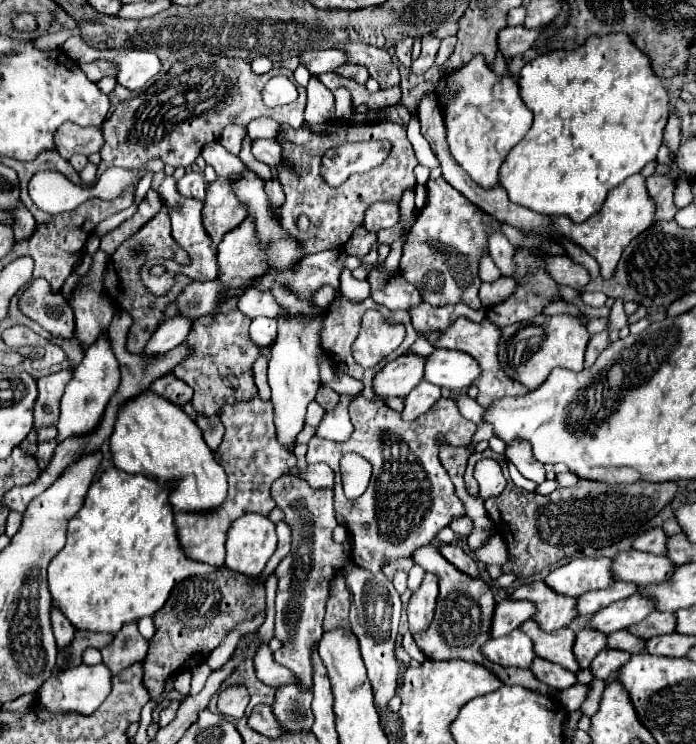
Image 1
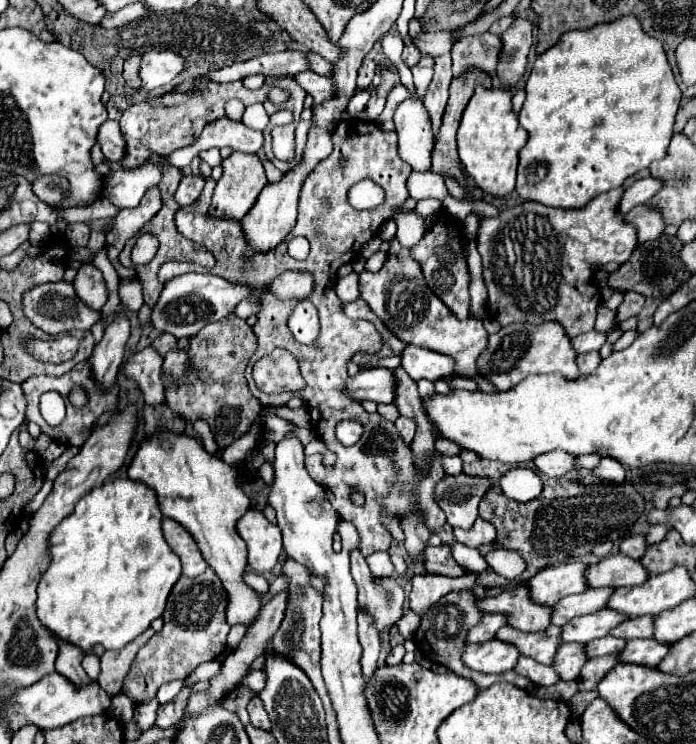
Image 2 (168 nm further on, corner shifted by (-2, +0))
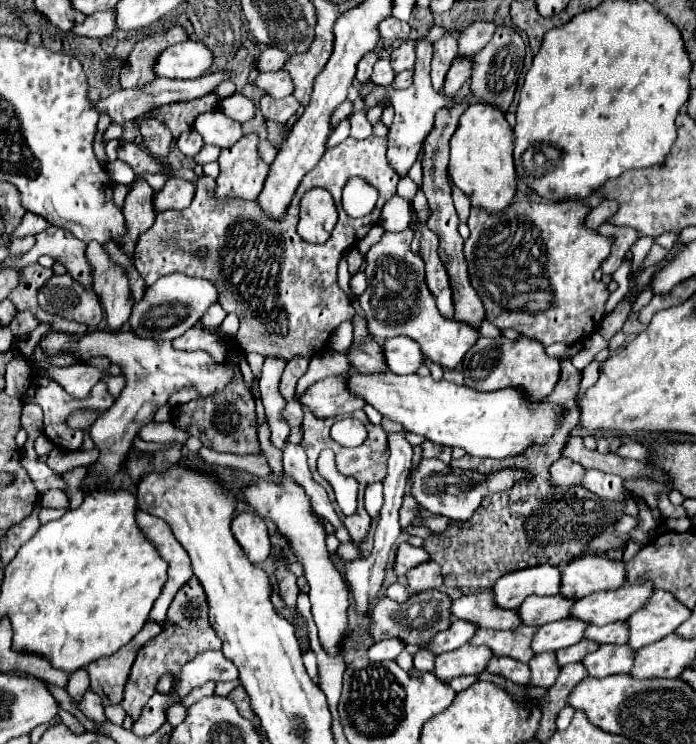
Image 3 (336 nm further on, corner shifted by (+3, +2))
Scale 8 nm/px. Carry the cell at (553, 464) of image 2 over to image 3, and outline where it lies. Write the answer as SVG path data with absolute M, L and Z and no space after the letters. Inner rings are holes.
M560 457L558 461L554 461L550 473L552 473L552 479L556 483L560 483L562 487L568 487L568 485L576 485L576 483L582 481L584 467L574 463L574 461L570 461L568 457Z

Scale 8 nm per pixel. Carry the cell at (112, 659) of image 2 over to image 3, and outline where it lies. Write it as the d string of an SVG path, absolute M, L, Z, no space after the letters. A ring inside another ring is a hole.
M148 621L142 627L142 631L134 637L134 641L130 641L128 645L118 649L118 653L114 653L112 657L102 657L98 661L92 661L88 665L90 689L94 689L94 693L98 693L102 697L104 705L116 705L121 702L124 683L126 683L126 677L130 674L138 649L150 637L156 637L160 633L160 629L162 627Z

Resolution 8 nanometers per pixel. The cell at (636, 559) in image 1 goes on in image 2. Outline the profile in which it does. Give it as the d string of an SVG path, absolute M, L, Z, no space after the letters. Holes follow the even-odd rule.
M609 555L587 569L587 587L635 587L647 581L647 571L627 555Z

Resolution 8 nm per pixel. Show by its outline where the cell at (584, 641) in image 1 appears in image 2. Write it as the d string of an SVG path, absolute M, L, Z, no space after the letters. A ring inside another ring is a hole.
M563 643L555 653L553 669L563 681L573 681L579 677L579 669L587 661L583 653L583 645L579 643Z

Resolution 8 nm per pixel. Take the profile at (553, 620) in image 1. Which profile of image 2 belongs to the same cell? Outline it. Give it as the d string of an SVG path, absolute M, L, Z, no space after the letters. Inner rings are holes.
M525 585L503 591L495 597L485 597L477 601L477 607L483 613L507 615L507 625L521 631L543 631L551 623L551 607L533 603Z

